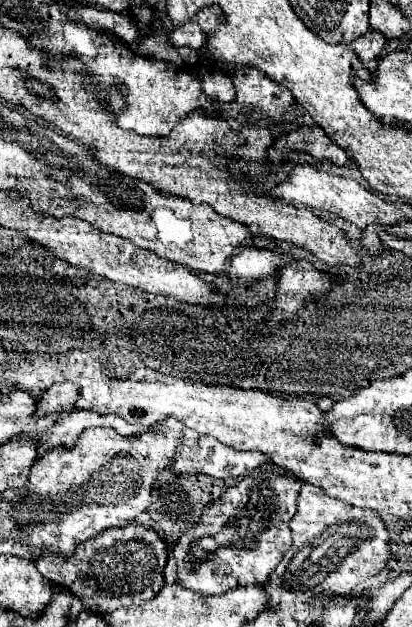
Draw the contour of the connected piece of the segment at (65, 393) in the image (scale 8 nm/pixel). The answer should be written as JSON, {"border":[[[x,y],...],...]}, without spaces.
{"border":[[[62,382],[62,384],[54,384],[52,388],[48,388],[42,398],[38,402],[38,414],[46,416],[52,412],[70,412],[74,410],[74,402],[76,402],[76,384],[72,382]]]}

